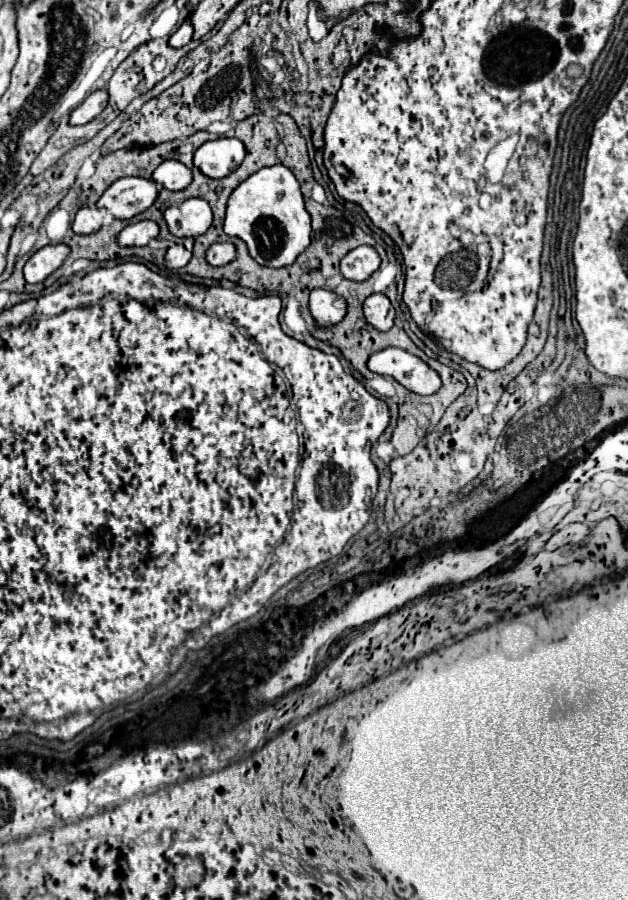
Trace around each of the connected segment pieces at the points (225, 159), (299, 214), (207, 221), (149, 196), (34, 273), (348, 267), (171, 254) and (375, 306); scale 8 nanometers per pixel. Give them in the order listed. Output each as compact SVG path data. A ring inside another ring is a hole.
M236 138L204 142L194 154L194 166L208 178L226 178L244 160L244 144Z
M282 164L262 168L246 178L230 196L224 232L238 236L248 244L250 256L262 266L290 266L298 254L310 244L310 214L304 208L304 198L296 176Z
M188 198L180 206L170 206L164 212L168 230L178 236L200 236L212 224L212 208L204 198Z
M120 178L98 200L100 208L106 208L120 220L134 218L154 204L158 196L156 182L146 178Z
M50 244L40 248L24 266L24 280L30 284L44 282L54 270L60 268L60 264L70 254L70 248L66 244Z
M358 246L354 250L350 250L342 262L340 262L340 272L346 280L354 280L354 282L362 282L368 276L372 276L372 272L376 272L380 266L380 256L372 246Z
M174 244L166 252L166 266L170 270L178 270L178 268L186 266L190 262L190 258L192 258L192 254L184 248L184 244Z
M370 294L364 302L364 318L376 330L390 330L394 326L394 308L386 294Z

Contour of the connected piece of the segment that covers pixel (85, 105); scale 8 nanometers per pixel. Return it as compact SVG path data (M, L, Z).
M96 90L92 92L72 114L70 114L70 124L88 124L92 122L108 104L108 92L106 90Z

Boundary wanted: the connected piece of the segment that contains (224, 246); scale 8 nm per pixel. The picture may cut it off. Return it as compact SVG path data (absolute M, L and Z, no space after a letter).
M220 242L220 244L212 244L206 258L212 266L224 266L228 262L232 262L236 256L236 246L232 242Z

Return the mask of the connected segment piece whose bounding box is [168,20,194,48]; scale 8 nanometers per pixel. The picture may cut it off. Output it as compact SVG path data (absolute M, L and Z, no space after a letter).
M186 20L186 22L182 22L180 26L178 26L178 30L170 36L170 40L168 40L168 44L172 46L172 48L182 48L182 46L186 46L190 40L192 40L192 24Z

